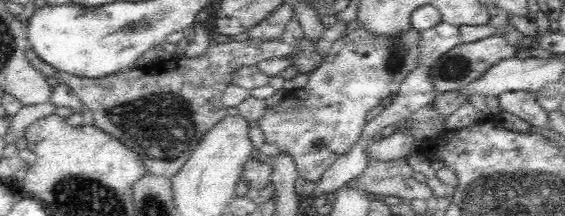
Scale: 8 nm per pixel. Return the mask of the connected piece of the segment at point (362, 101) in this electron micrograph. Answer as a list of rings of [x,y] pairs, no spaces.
[[[361,26],[344,32],[340,38],[333,41],[326,58],[309,73],[304,88],[291,90],[277,105],[267,106],[267,111],[259,119],[259,128],[263,132],[266,145],[275,146],[278,154],[291,156],[297,166],[298,176],[305,181],[319,182],[335,160],[345,155],[361,139],[368,112],[375,105],[380,105],[386,97],[392,97],[403,79],[419,65],[419,39],[420,31],[413,26],[409,26],[394,38],[375,36]]]

